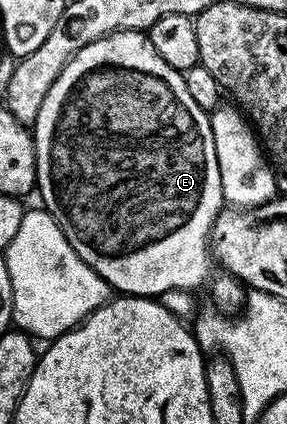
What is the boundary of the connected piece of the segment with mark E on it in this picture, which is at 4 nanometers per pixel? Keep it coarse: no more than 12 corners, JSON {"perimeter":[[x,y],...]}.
{"perimeter":[[147,32],[62,67],[36,189],[117,294],[214,269],[212,118]]}

